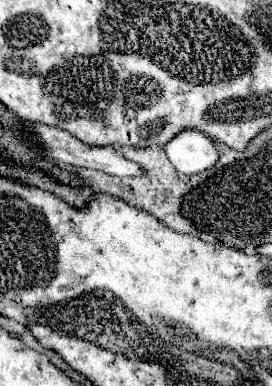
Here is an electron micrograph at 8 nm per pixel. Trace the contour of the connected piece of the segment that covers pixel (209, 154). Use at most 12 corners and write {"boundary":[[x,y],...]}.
{"boundary":[[183,129],[163,149],[173,167],[201,173],[219,159],[199,129]]}

